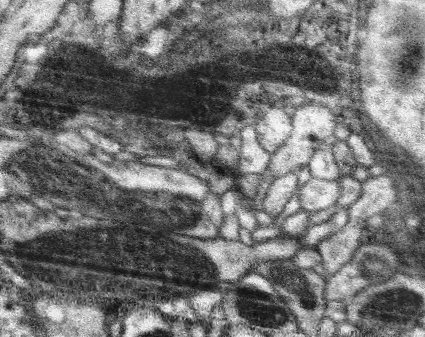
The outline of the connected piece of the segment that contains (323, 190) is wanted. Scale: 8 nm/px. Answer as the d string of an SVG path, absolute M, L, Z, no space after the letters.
M312 177L295 193L302 210L316 212L336 204L341 196L340 180L322 180Z

